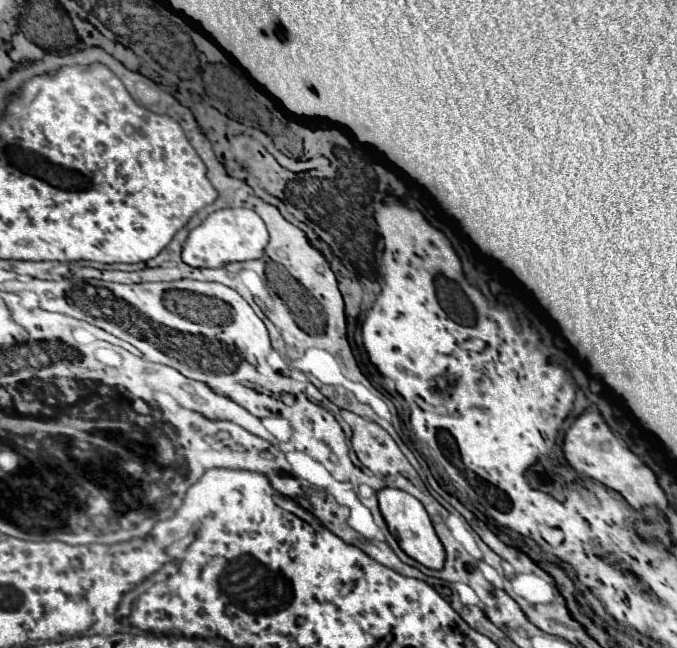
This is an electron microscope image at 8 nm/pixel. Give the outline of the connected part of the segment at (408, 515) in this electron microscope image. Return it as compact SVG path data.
M385 487L377 493L377 499L379 499L379 507L381 507L381 513L389 525L389 531L391 535L399 541L401 549L413 557L415 561L419 561L421 565L429 567L429 569L443 569L443 563L445 563L445 547L443 543L439 541L433 525L431 525L431 519L425 511L425 507L421 505L421 501L417 501L413 495L401 491L401 489L391 489L391 487Z

